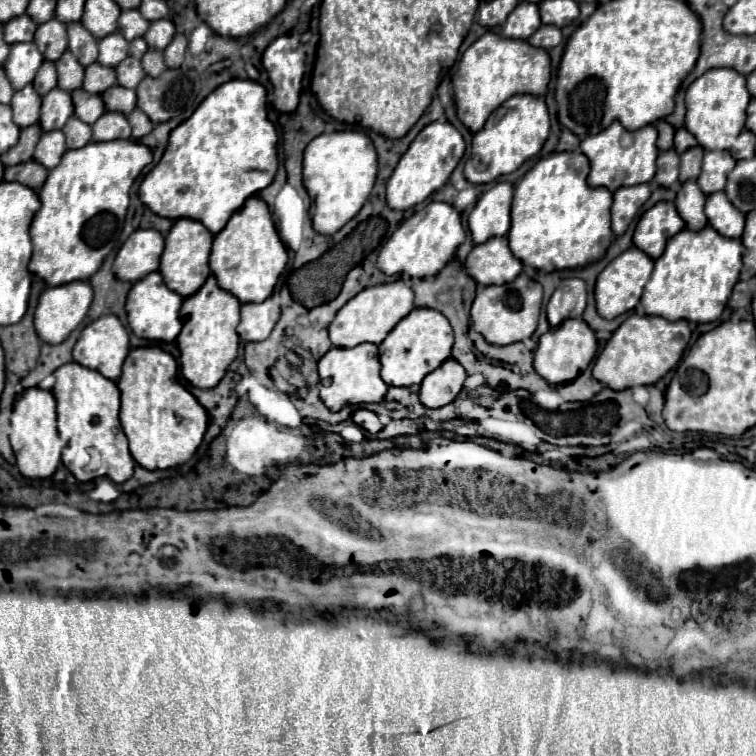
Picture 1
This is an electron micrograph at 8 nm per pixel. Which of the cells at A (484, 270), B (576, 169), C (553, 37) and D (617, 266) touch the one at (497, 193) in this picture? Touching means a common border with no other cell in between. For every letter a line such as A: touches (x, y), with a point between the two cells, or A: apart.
A: touches (490, 237)
B: touches (510, 209)
C: apart
D: apart

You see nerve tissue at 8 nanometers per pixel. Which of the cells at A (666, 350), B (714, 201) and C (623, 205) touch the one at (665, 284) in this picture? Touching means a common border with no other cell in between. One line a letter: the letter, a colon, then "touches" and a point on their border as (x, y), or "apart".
A: touches (668, 319)
B: touches (721, 233)
C: apart

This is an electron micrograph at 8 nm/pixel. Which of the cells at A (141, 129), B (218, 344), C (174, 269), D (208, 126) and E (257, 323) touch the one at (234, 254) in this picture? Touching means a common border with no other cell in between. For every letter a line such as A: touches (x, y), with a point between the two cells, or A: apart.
A: apart
B: touches (225, 289)
C: touches (209, 255)
D: touches (234, 212)
E: touches (255, 301)

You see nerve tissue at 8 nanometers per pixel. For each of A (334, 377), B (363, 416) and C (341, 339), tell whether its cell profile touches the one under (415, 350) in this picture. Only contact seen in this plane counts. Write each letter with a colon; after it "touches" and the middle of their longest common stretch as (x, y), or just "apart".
A: touches (380, 367)
B: apart
C: touches (395, 325)

